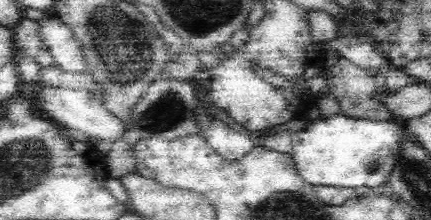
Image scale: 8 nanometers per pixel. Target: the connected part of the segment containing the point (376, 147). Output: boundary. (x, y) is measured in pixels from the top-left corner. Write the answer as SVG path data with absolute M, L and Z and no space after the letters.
M337 115L309 121L299 132L292 133L291 155L299 175L314 186L355 189L358 186L376 188L390 178L402 153L398 142L400 126L396 118L388 121L347 118Z

